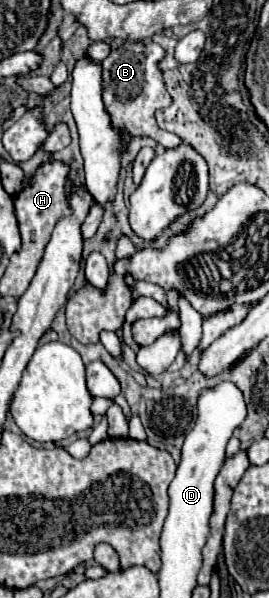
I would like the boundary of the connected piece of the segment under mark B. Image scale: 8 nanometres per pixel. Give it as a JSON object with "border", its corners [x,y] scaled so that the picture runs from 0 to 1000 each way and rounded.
{"border":[[[457,72],[442,82],[420,82],[405,95],[390,95],[383,105],[383,166],[390,179],[405,179],[405,189],[420,192],[428,212],[465,212],[487,226],[554,226],[591,236],[606,229],[606,219],[584,212],[569,186],[576,179],[621,179],[628,159],[613,152],[591,102],[606,99],[613,85],[576,75],[532,75],[532,72]]]}

